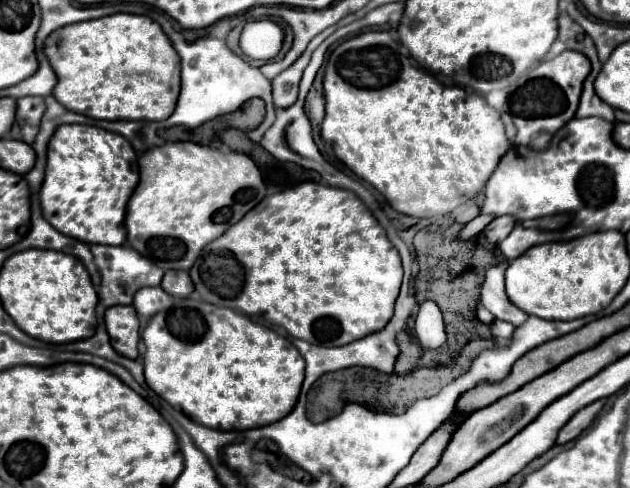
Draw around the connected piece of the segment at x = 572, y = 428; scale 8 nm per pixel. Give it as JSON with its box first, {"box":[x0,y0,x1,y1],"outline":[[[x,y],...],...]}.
{"box":[555,399,605,445],"outline":[[[605,399],[595,401],[595,403],[587,405],[587,407],[583,407],[581,411],[577,411],[577,413],[569,419],[569,423],[561,427],[561,431],[559,431],[557,439],[555,439],[555,445],[563,445],[563,443],[571,441],[571,439],[575,439],[583,429],[587,429],[589,423],[595,419],[595,415],[601,411],[603,403],[605,403]]]}

